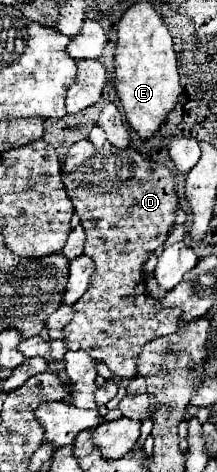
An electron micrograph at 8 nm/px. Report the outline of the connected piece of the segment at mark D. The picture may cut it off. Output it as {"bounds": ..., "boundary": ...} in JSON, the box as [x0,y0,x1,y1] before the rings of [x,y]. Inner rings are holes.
{"bounds":[61,140,181,378],"boundary":[[[79,140],[69,146],[69,152],[63,162],[61,180],[75,206],[75,214],[81,218],[81,226],[87,236],[85,254],[95,262],[91,286],[87,288],[83,298],[73,304],[75,316],[63,328],[67,348],[85,350],[93,358],[93,362],[105,362],[113,374],[121,378],[133,378],[137,372],[135,362],[143,346],[149,340],[173,334],[179,328],[181,310],[163,308],[161,300],[155,300],[145,294],[145,282],[141,282],[143,264],[167,240],[169,226],[173,224],[175,212],[179,208],[179,198],[175,192],[175,174],[165,164],[151,162],[133,148],[121,150],[115,146],[105,146],[103,150],[97,150],[89,140]]]}

